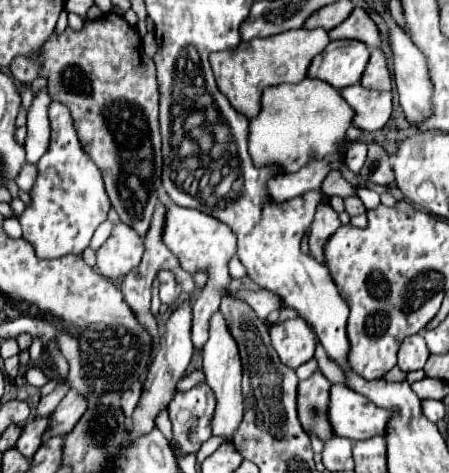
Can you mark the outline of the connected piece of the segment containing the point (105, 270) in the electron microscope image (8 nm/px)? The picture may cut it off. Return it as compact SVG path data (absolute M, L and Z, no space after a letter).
M120 221L114 225L106 243L96 251L98 273L110 281L116 281L140 265L142 253L144 243L138 233Z

